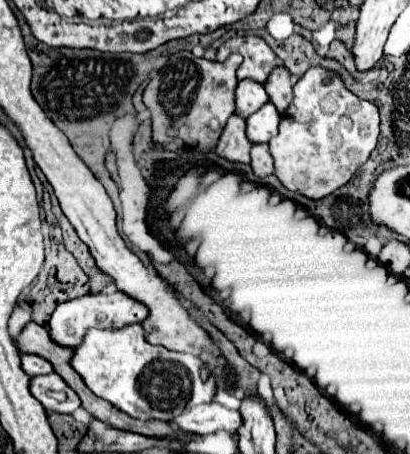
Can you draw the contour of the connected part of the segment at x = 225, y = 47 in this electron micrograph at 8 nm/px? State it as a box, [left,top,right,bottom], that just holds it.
[218,34,282,84]

